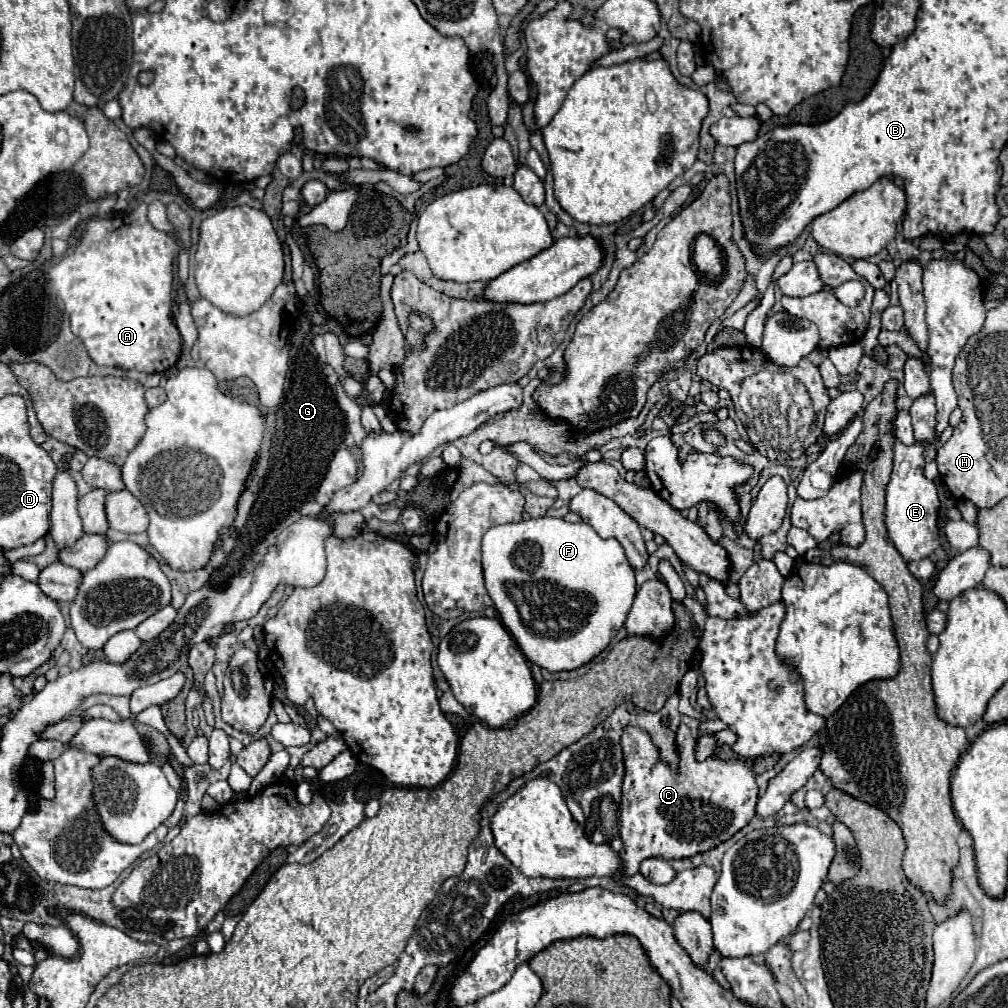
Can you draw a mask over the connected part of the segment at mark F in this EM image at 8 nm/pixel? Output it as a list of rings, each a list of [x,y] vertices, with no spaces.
[[[549,516],[493,526],[483,536],[483,572],[501,622],[511,630],[521,652],[549,672],[575,670],[599,656],[613,634],[625,624],[627,612],[637,594],[635,570],[629,566],[623,546],[615,538],[603,540],[585,522],[569,524],[561,518]]]

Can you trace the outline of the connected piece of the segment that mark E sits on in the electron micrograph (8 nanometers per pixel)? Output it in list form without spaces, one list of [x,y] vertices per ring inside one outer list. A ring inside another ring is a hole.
[[[897,440],[893,472],[886,487],[885,525],[891,542],[905,558],[905,562],[927,558],[941,542],[937,528],[939,496],[935,484],[923,476],[923,468],[925,468],[925,458],[921,446],[919,444],[905,446]]]

